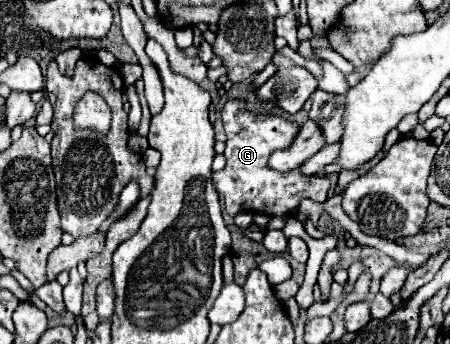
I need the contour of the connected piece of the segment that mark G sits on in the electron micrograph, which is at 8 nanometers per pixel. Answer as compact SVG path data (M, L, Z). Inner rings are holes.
M230 100L222 108L222 120L226 130L226 166L220 172L212 174L214 188L218 194L224 196L225 211L236 216L242 210L250 212L262 212L268 216L292 216L298 208L298 202L302 198L310 198L316 202L324 202L328 198L330 182L326 176L304 176L298 170L292 172L276 172L268 168L268 156L270 152L278 148L286 148L292 144L294 136L298 134L298 124L288 122L280 116L252 116L242 102Z

